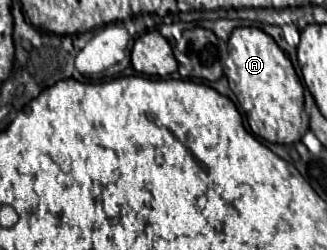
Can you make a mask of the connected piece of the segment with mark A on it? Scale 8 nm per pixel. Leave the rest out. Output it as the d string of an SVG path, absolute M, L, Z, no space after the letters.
M234 28L228 40L228 54L223 59L223 70L232 92L246 112L252 134L276 144L294 144L308 131L309 125L302 121L304 86L298 80L292 62L272 36L258 28Z

